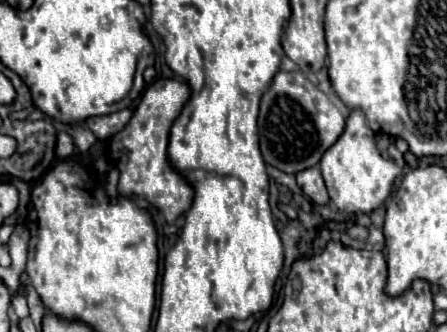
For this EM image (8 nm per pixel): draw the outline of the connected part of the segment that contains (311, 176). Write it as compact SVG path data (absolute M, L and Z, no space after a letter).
M308 168L296 176L298 186L304 190L304 194L316 202L316 204L328 204L328 192L322 180L322 174L318 168Z

